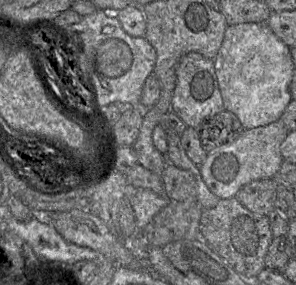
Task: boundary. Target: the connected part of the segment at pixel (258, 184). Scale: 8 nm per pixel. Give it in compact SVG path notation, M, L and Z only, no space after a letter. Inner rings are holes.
M272 178L254 180L244 185L235 197L249 211L267 216L275 209L275 183Z

